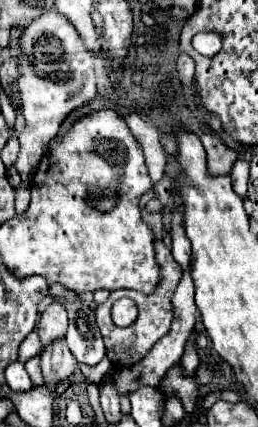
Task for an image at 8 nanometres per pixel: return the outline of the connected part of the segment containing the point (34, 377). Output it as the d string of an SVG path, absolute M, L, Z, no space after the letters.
M41 355L31 357L31 359L25 363L25 369L27 369L27 373L29 373L29 377L31 377L31 381L33 381L35 385L43 385L43 375L41 375Z

